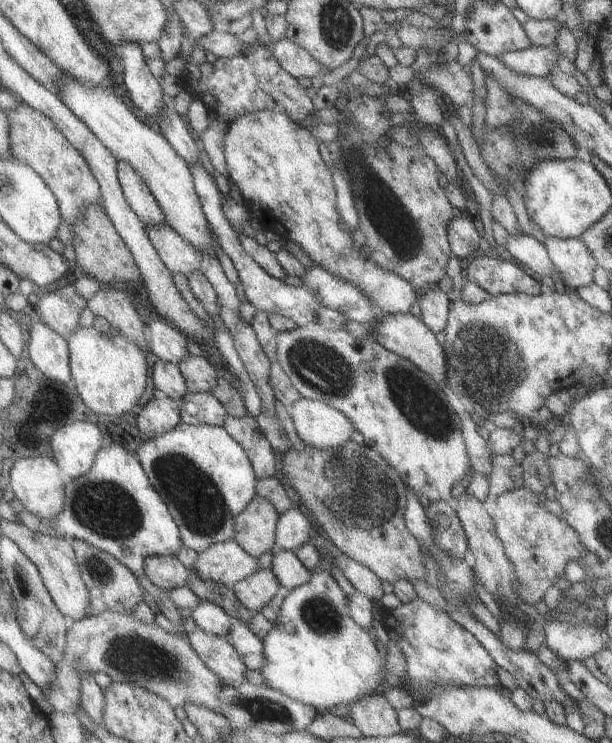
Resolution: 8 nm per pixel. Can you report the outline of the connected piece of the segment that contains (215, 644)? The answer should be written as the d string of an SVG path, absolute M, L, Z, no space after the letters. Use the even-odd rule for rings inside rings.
M196 629L187 633L187 641L200 660L218 675L224 685L237 687L246 682L246 666L227 637Z

